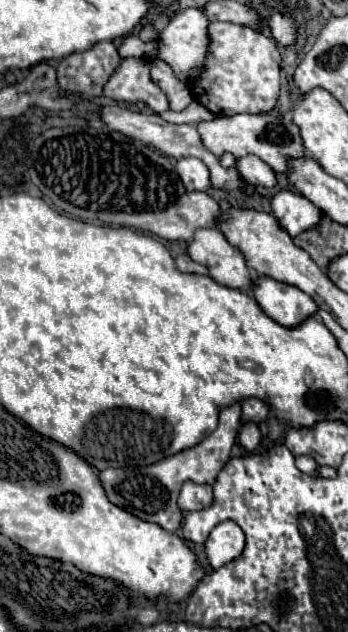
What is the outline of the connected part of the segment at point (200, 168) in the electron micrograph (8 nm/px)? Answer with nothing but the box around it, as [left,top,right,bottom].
[175,157,211,191]

